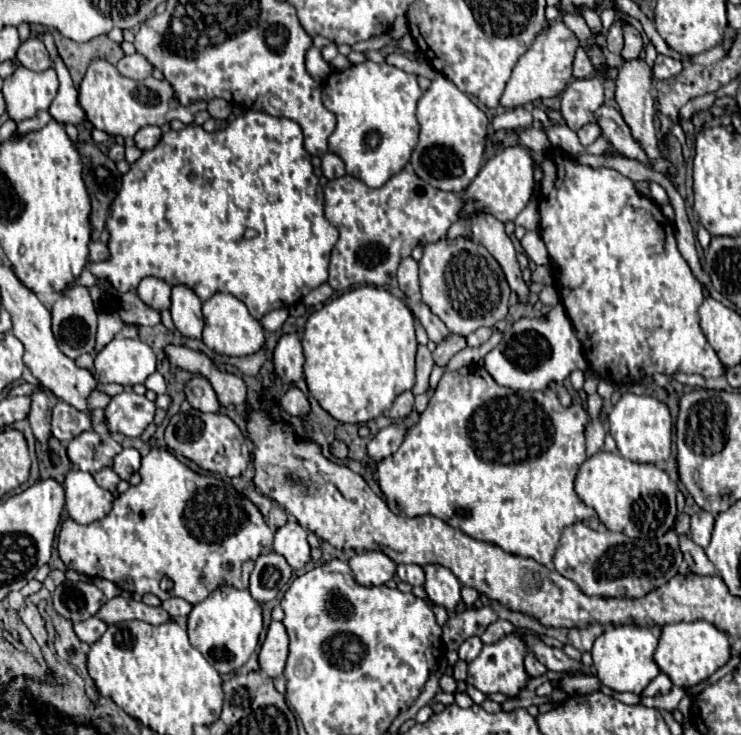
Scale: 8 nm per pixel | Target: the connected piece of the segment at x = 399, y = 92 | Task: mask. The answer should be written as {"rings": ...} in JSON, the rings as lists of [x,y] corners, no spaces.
{"rings":[[[362,62],[356,66],[350,66],[344,72],[332,72],[324,86],[322,86],[322,104],[336,114],[336,128],[328,138],[328,146],[330,152],[338,154],[344,164],[346,164],[346,172],[350,176],[362,178],[370,188],[380,188],[382,184],[386,184],[396,172],[400,172],[410,156],[412,156],[412,148],[416,148],[416,140],[418,140],[418,120],[416,120],[416,104],[422,96],[422,90],[418,86],[416,74],[408,74],[400,68],[388,66],[386,62],[382,64],[374,64],[374,62]]]}

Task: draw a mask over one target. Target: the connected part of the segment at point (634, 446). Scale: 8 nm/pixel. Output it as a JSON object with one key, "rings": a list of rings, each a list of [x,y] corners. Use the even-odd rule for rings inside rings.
{"rings":[[[624,394],[620,402],[608,414],[610,434],[618,444],[620,454],[632,462],[652,462],[662,464],[670,458],[672,452],[672,418],[668,406],[652,396]]]}

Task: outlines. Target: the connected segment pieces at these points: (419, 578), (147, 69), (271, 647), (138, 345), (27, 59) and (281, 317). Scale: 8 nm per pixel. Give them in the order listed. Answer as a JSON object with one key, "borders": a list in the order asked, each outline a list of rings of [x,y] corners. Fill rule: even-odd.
{"borders":[[[[399,564],[396,573],[401,580],[412,584],[412,586],[424,584],[424,570],[418,564]]],[[[140,54],[124,56],[124,58],[116,64],[116,68],[118,68],[124,76],[134,78],[134,80],[144,80],[144,78],[148,78],[148,76],[154,72],[152,64],[150,64],[144,56],[140,56]]],[[[272,622],[266,634],[266,640],[262,644],[262,650],[258,654],[260,668],[266,676],[278,678],[284,674],[288,658],[288,634],[282,622]]],[[[116,336],[96,354],[94,366],[98,382],[116,382],[130,388],[144,384],[146,378],[156,372],[156,354],[142,340]]],[[[28,38],[26,42],[22,42],[18,48],[18,54],[16,54],[16,60],[18,60],[18,64],[22,64],[30,70],[36,70],[36,72],[42,72],[52,66],[48,52],[46,52],[42,40],[38,40],[38,38]]],[[[282,308],[282,310],[272,310],[272,312],[268,312],[268,314],[260,320],[260,324],[262,324],[266,330],[274,332],[274,330],[278,330],[278,328],[284,324],[286,318],[288,318],[288,310],[286,310],[286,308]]]]}

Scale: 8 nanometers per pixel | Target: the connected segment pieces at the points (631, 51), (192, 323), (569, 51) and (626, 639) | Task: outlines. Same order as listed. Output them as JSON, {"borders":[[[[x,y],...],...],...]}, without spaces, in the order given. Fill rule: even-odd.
{"borders":[[[[624,24],[624,50],[622,50],[622,58],[624,60],[638,60],[644,52],[644,40],[642,34],[632,26],[632,24]]],[[[184,284],[172,286],[172,320],[174,326],[182,336],[188,338],[200,338],[202,328],[204,328],[204,318],[202,318],[202,302],[196,296],[196,292]]],[[[560,18],[548,22],[548,26],[540,30],[536,40],[528,48],[528,52],[518,60],[506,84],[506,90],[500,98],[500,104],[504,108],[518,108],[534,100],[546,100],[546,98],[560,96],[560,92],[564,92],[564,88],[572,80],[572,60],[574,60],[576,48],[580,48],[576,34],[568,30],[568,26]]],[[[624,624],[612,630],[606,630],[602,636],[596,638],[592,648],[594,668],[598,672],[600,682],[616,692],[642,694],[642,690],[660,674],[660,668],[654,660],[656,646],[658,646],[658,638],[646,626]]]]}

